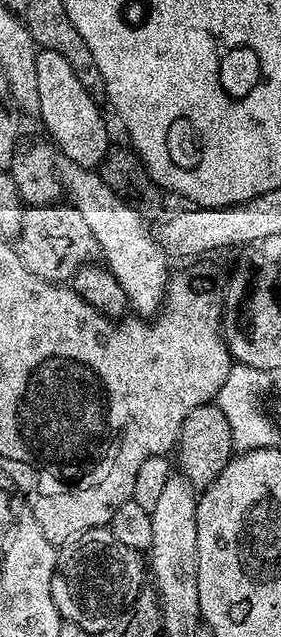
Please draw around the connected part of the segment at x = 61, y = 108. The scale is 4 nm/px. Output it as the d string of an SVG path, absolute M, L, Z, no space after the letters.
M44 48L36 51L35 65L39 99L37 116L38 119L43 119L54 147L61 153L62 159L77 162L77 166L82 168L98 169L99 163L108 154L109 143L107 144L107 124L95 105L96 97L85 86L81 86L81 82L77 82L73 66L69 66L69 62L65 62L65 58L57 54L57 50Z

